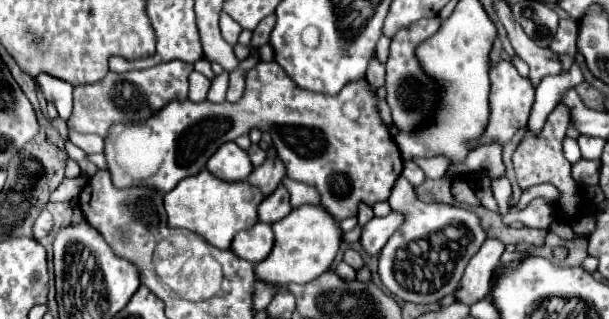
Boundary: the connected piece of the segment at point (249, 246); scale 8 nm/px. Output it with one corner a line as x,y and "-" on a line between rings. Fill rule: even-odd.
258,222
250,230
238,232
230,250
234,254
242,256
244,260
256,264
256,260
262,262
272,252
272,246
274,246
272,226
266,224
266,222

